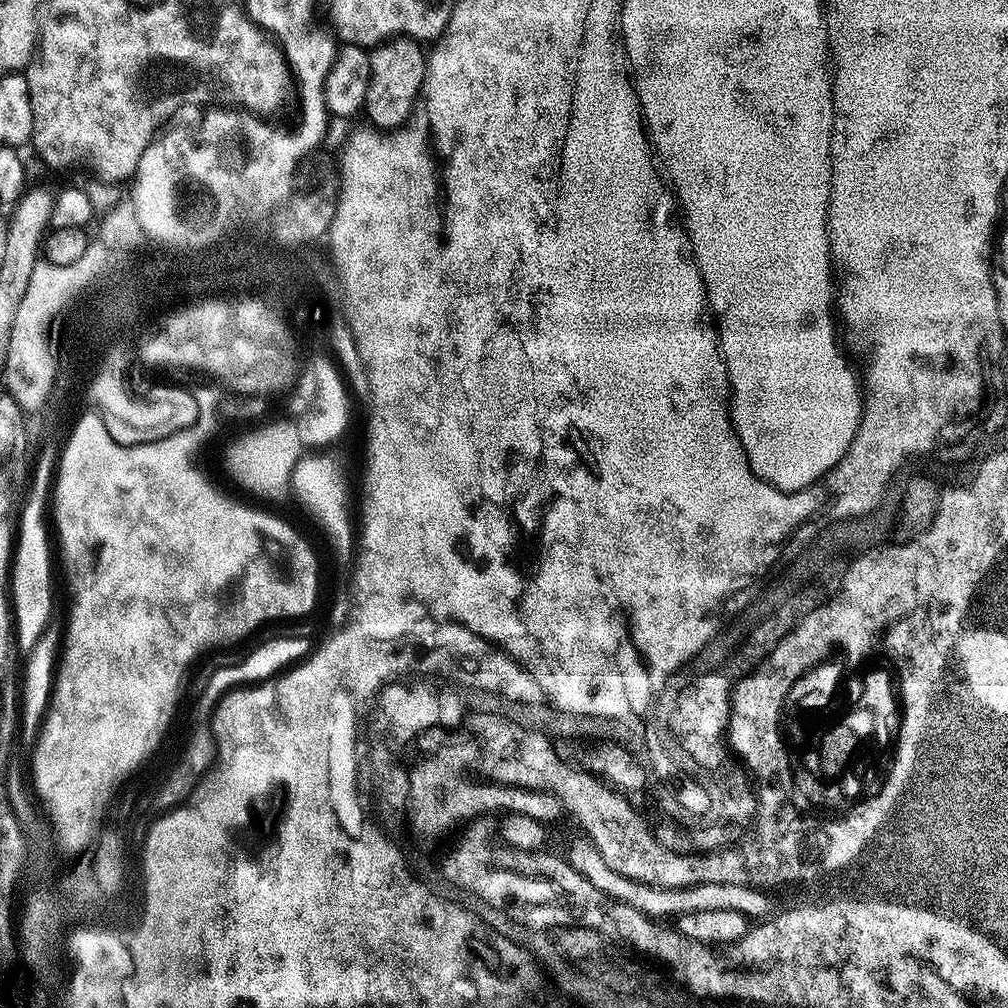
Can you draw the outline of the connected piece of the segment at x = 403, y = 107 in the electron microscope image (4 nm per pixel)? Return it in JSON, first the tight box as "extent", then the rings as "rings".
{"extent":[362,38,426,130],"rings":[[[407,38],[389,40],[377,45],[370,52],[370,86],[366,90],[366,98],[362,109],[363,115],[368,115],[367,123],[377,130],[399,130],[412,117],[418,101],[424,90],[424,75],[426,74],[426,52],[419,43]]]}

